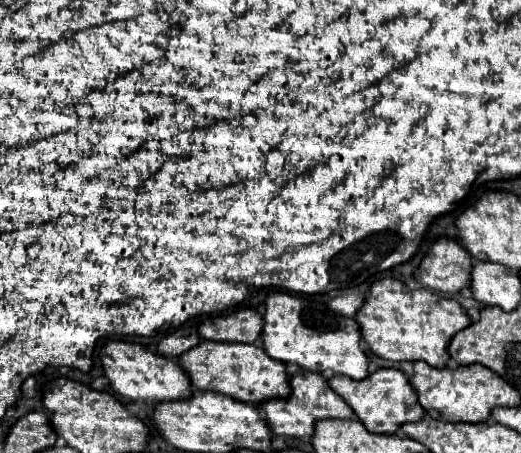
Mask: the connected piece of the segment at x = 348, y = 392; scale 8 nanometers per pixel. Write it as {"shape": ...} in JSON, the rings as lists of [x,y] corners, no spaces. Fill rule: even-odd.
{"shape":[[[381,368],[363,380],[351,380],[349,376],[333,376],[327,382],[353,408],[353,412],[369,432],[395,434],[401,424],[415,422],[423,416],[423,408],[417,402],[417,396],[413,394],[407,376],[401,370]]]}

